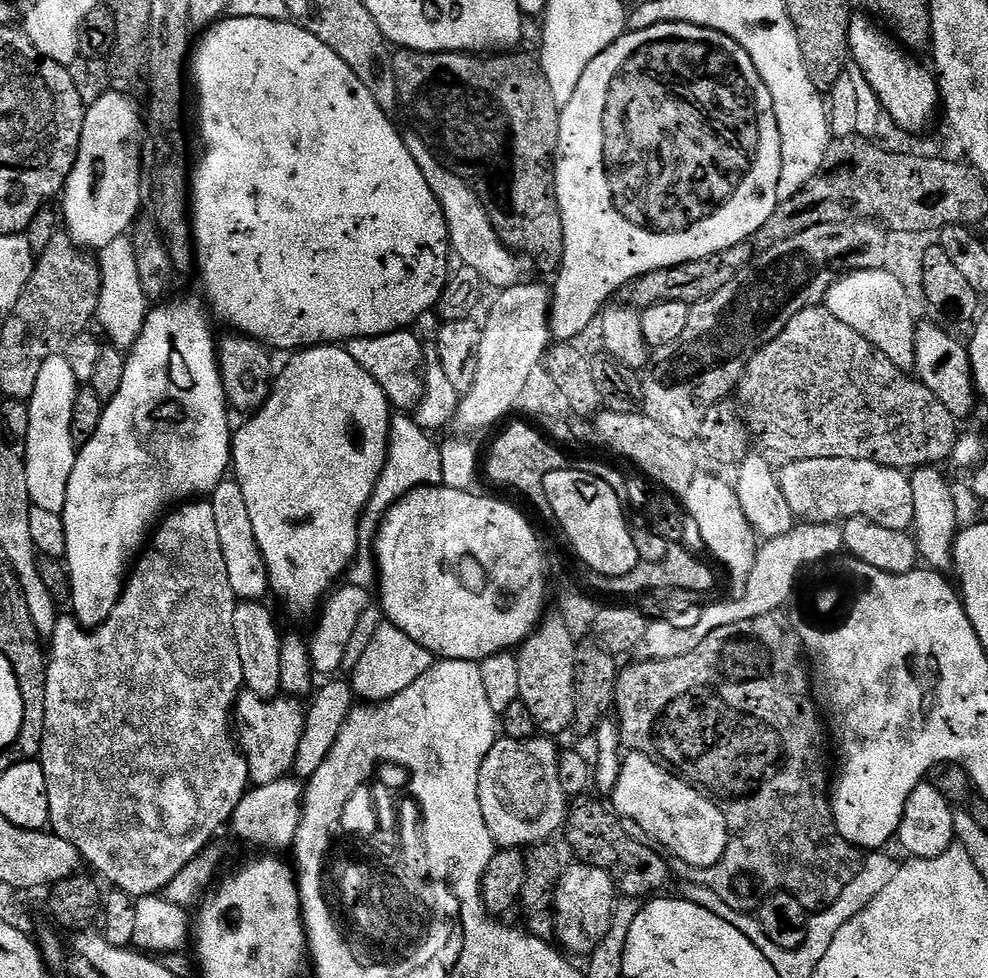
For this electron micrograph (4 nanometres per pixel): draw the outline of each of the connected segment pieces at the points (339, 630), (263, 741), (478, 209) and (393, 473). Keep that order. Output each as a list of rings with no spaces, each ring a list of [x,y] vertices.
[[[357,551],[354,563],[347,573],[346,580],[350,583],[342,588],[337,587],[326,599],[321,607],[317,622],[316,634],[309,641],[311,650],[312,669],[317,674],[325,676],[337,675],[351,647],[354,630],[365,619],[364,614],[370,608],[370,594],[368,591],[375,589],[378,584],[378,569],[376,566],[375,551]]]
[[[247,690],[237,695],[234,732],[238,737],[240,751],[248,763],[248,775],[253,785],[278,782],[295,769],[298,744],[302,742],[307,718],[305,705],[290,696],[281,694],[268,699]]]
[[[412,130],[412,133],[407,133],[404,136],[404,141],[414,162],[418,162],[426,182],[430,182],[430,190],[434,190],[434,194],[442,206],[444,217],[448,223],[450,248],[455,259],[457,256],[461,265],[475,269],[485,285],[491,289],[494,287],[495,290],[503,290],[527,283],[535,268],[533,261],[505,247],[500,241],[500,236],[476,191],[465,180],[458,178],[458,174],[454,174],[444,167],[440,157],[432,151],[428,141],[419,131]]]
[[[415,422],[409,424],[393,423],[392,434],[388,437],[388,462],[379,482],[376,483],[374,494],[370,498],[364,515],[360,517],[360,542],[361,545],[371,545],[376,539],[376,533],[384,516],[408,492],[416,488],[430,488],[443,485],[442,458],[440,457],[440,444],[432,441],[433,438],[427,431],[420,428]]]

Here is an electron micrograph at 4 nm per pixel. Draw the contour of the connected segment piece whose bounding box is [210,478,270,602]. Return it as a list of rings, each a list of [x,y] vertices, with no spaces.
[[[226,478],[218,485],[215,490],[210,494],[210,503],[214,510],[214,518],[218,522],[218,542],[222,542],[222,558],[226,558],[226,574],[230,574],[230,590],[234,590],[237,601],[240,602],[260,602],[265,599],[264,595],[269,595],[270,585],[268,583],[268,571],[266,570],[266,562],[262,550],[258,546],[258,538],[254,538],[254,525],[250,522],[250,510],[246,510],[246,498],[242,498],[242,490],[239,483],[235,479]]]

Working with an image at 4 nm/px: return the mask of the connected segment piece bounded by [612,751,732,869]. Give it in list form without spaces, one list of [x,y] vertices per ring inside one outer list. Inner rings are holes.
[[[629,751],[621,761],[618,782],[615,784],[612,791],[612,798],[614,798],[614,802],[612,801],[612,806],[618,816],[625,818],[629,822],[639,824],[639,826],[644,829],[645,832],[647,832],[653,841],[657,842],[658,840],[662,845],[666,846],[672,852],[671,857],[673,859],[686,862],[686,864],[688,864],[690,867],[709,869],[713,868],[713,866],[716,864],[719,864],[721,858],[723,858],[728,852],[728,844],[732,839],[732,833],[729,830],[723,809],[720,808],[715,801],[712,801],[711,799],[708,799],[708,801],[702,798],[702,796],[703,793],[698,788],[689,784],[687,781],[681,780],[681,778],[676,776],[675,773],[669,772],[667,769],[661,767],[660,764],[656,764],[648,755],[644,755],[641,752]]]

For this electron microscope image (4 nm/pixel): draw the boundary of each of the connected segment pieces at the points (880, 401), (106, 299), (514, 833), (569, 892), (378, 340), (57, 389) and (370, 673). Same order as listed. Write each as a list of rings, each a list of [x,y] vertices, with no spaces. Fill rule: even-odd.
[[[824,306],[804,308],[802,314],[792,318],[786,326],[786,330],[782,330],[782,334],[778,334],[778,338],[774,338],[774,342],[765,344],[756,351],[739,382],[739,396],[740,404],[744,407],[744,420],[748,423],[747,431],[753,437],[756,435],[769,448],[769,450],[767,449],[769,453],[777,452],[778,455],[785,456],[783,459],[788,462],[809,460],[810,458],[854,458],[855,460],[878,462],[882,466],[901,470],[915,470],[925,466],[943,465],[943,460],[947,461],[956,449],[957,417],[952,416],[950,410],[946,410],[946,406],[942,406],[942,402],[938,402],[938,398],[934,398],[930,389],[921,384],[915,375],[903,372],[901,368],[894,366],[894,362],[890,362],[890,358],[886,358],[886,354],[882,354],[873,344],[866,342],[866,338],[862,338],[862,334],[858,334],[858,330],[850,330],[850,326],[846,326],[846,322],[838,322],[838,318],[834,318],[834,314],[830,314],[827,307]]]
[[[127,235],[118,237],[110,246],[99,249],[98,263],[102,274],[100,301],[95,319],[100,320],[104,332],[109,336],[111,347],[130,350],[138,342],[144,329],[144,320],[150,311],[150,298],[142,290],[142,278],[138,278],[138,258]]]
[[[548,738],[531,740],[497,739],[495,746],[486,754],[482,762],[482,770],[478,774],[478,802],[482,806],[482,818],[486,818],[486,826],[493,840],[501,849],[527,849],[534,844],[551,841],[556,831],[566,824],[566,795],[559,778],[559,762],[561,753]]]
[[[572,862],[560,873],[556,882],[556,907],[554,925],[559,947],[565,953],[576,956],[588,956],[608,936],[612,928],[612,915],[616,912],[617,881],[606,870],[589,864]]]
[[[412,330],[349,340],[346,347],[350,358],[354,358],[354,362],[358,362],[358,366],[362,366],[362,370],[366,370],[366,374],[370,374],[378,386],[382,386],[393,409],[400,411],[401,408],[402,411],[411,413],[418,408],[424,394],[424,344]]]
[[[61,354],[46,358],[46,362],[42,362],[38,382],[34,385],[34,394],[26,401],[30,414],[30,430],[22,453],[26,470],[26,490],[30,490],[33,505],[42,510],[63,513],[66,506],[66,490],[70,486],[70,474],[74,470],[74,462],[78,455],[78,445],[72,437],[72,415],[77,391],[74,370],[70,370],[70,362],[66,362],[66,358]]]
[[[387,620],[377,625],[369,646],[359,653],[357,660],[350,683],[353,693],[367,703],[384,703],[390,697],[396,697],[413,685],[434,663],[432,652],[419,646],[408,634],[403,634],[402,630]]]

